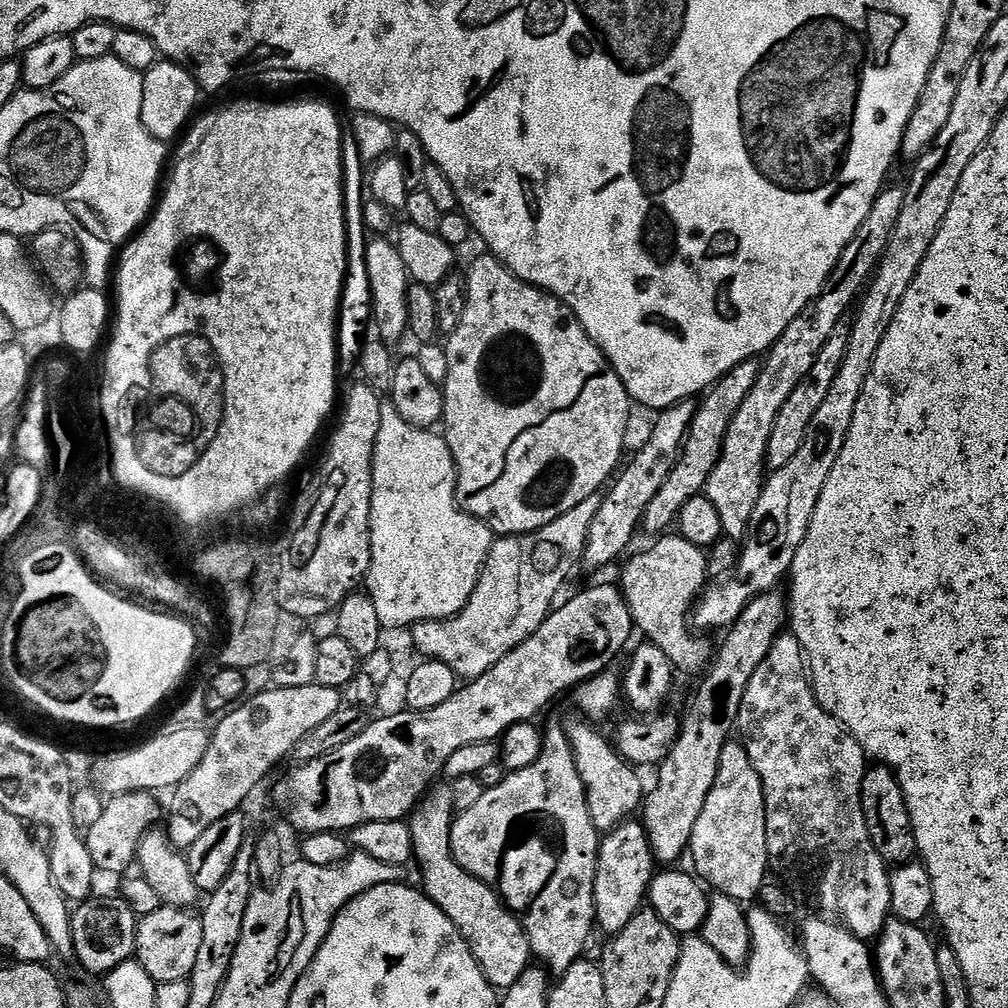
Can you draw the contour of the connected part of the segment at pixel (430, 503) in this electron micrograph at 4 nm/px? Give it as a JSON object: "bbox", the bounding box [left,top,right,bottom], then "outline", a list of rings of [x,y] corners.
{"bbox":[366,398,494,629],"outline":[[[391,398],[381,399],[380,402],[380,425],[376,435],[376,445],[372,451],[372,502],[368,505],[368,525],[370,526],[370,566],[366,577],[366,594],[374,602],[374,610],[378,610],[378,618],[383,627],[411,629],[413,624],[420,624],[424,620],[447,620],[456,617],[462,611],[478,582],[488,551],[492,549],[494,533],[478,518],[463,512],[460,503],[456,501],[456,463],[448,441],[435,431],[415,428],[402,422],[402,414],[394,410],[394,402]]]}

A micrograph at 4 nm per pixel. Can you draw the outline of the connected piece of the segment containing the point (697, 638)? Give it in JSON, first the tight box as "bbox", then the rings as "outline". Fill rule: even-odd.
{"bbox":[618,534,714,673],"outline":[[[679,534],[661,535],[620,572],[618,587],[624,593],[633,625],[659,646],[677,673],[703,673],[714,656],[714,648],[704,641],[707,639],[690,627],[690,609],[703,593],[709,576],[709,557],[705,549],[694,546]]]}

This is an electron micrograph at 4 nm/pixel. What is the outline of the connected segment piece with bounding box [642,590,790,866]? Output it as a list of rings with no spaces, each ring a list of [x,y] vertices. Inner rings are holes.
[[[773,590],[750,601],[746,610],[742,610],[742,614],[734,621],[732,627],[723,633],[724,645],[718,648],[718,655],[715,657],[710,671],[703,677],[705,680],[701,682],[700,689],[697,690],[696,697],[693,698],[684,720],[682,716],[679,721],[672,749],[668,751],[667,758],[658,765],[657,772],[660,773],[656,776],[656,789],[653,792],[651,789],[642,800],[642,813],[644,812],[642,823],[652,847],[652,854],[661,865],[675,865],[672,863],[683,852],[685,855],[689,851],[694,822],[698,820],[698,814],[702,812],[702,806],[706,804],[706,798],[720,773],[718,762],[722,756],[722,750],[730,742],[728,731],[733,731],[736,713],[740,710],[741,696],[746,690],[750,678],[754,676],[754,670],[758,670],[758,666],[762,664],[766,654],[771,650],[776,637],[785,631],[789,616],[785,597],[779,591]]]

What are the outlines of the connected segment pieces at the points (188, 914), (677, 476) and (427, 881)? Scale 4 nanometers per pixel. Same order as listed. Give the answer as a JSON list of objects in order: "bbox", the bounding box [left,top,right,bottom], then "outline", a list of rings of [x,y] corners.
[{"bbox":[135,906,202,986],"outline":[[[161,906],[152,914],[139,917],[136,925],[135,960],[142,970],[150,974],[157,986],[187,981],[198,958],[198,945],[202,942],[202,922],[195,911],[187,908]]]},{"bbox":[643,358,761,538],"outline":[[[756,358],[742,362],[703,393],[702,399],[696,404],[696,413],[688,421],[684,443],[675,457],[668,475],[664,478],[664,484],[658,490],[658,494],[654,494],[654,498],[648,503],[643,513],[643,531],[648,531],[652,538],[667,533],[671,529],[668,527],[671,524],[673,527],[677,521],[682,506],[686,502],[690,502],[690,498],[703,493],[704,483],[710,478],[717,458],[720,456],[721,446],[724,445],[726,438],[726,430],[730,426],[738,406],[742,406],[742,402],[746,400],[746,394],[754,388],[754,382],[758,380],[761,367],[761,361]]]},{"bbox":[408,780,532,990],"outline":[[[440,780],[424,793],[408,817],[413,861],[418,864],[421,889],[452,922],[471,946],[484,976],[497,990],[506,990],[529,967],[532,955],[523,924],[505,907],[495,889],[474,878],[452,856],[450,834],[455,819],[454,794],[451,783]]]}]

